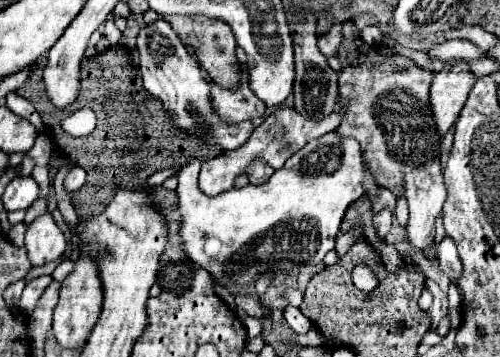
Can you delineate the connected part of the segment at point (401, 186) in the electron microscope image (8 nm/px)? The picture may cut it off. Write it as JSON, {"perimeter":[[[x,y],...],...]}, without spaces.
{"perimeter":[[[351,21],[343,23],[345,41],[339,47],[339,59],[343,55],[357,55],[351,65],[345,65],[339,73],[339,97],[345,103],[343,123],[339,135],[359,139],[363,157],[377,183],[387,187],[395,197],[405,197],[409,203],[407,239],[417,249],[427,249],[435,241],[435,219],[447,199],[443,169],[441,169],[441,135],[437,133],[431,105],[427,105],[433,73],[415,65],[407,71],[391,71],[391,67],[403,65],[403,57],[379,61],[377,49],[361,41],[357,27]]]}

